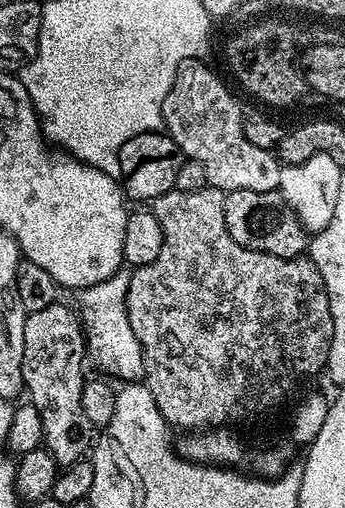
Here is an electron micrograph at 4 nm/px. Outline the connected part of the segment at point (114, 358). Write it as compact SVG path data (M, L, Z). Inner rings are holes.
M121 270L113 277L107 278L103 282L87 286L78 293L79 306L77 310L80 315L80 321L85 333L85 350L88 359L103 371L111 376L119 378L118 381L127 384L137 384L144 379L144 358L143 350L140 348L139 341L136 340L135 333L132 332L132 326L129 324L127 314L127 292L131 275L128 271Z

